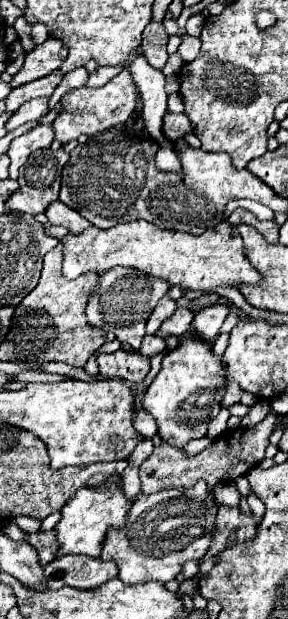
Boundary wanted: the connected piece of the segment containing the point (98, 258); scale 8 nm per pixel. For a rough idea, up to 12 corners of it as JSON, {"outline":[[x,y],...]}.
{"outline":[[143,220],[63,238],[65,278],[129,266],[199,292],[263,276],[223,220]]}

